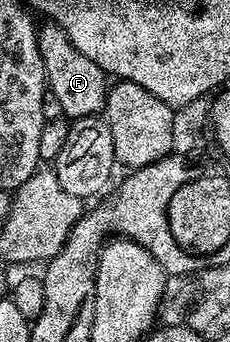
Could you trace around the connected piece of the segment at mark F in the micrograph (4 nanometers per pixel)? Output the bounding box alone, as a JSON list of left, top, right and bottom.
[37,21,109,120]

